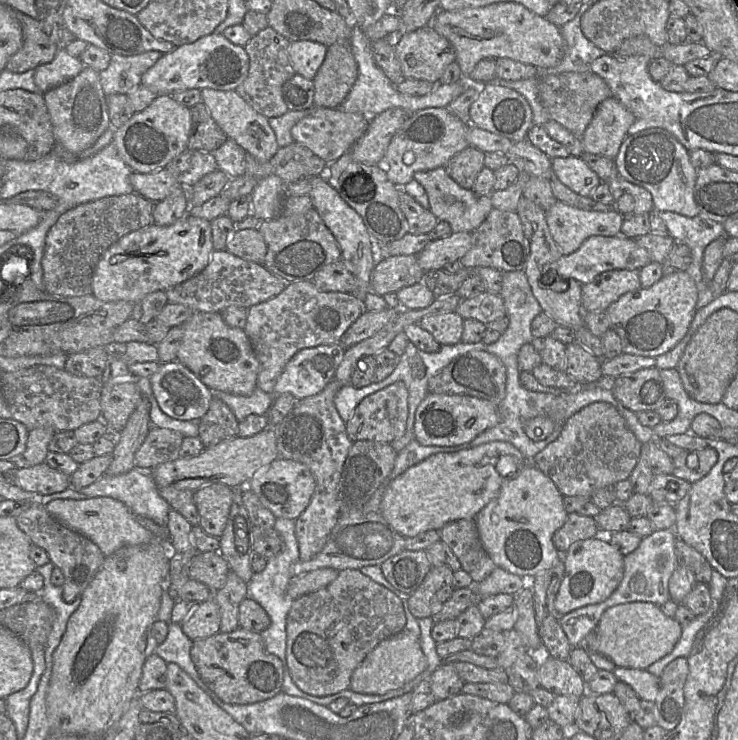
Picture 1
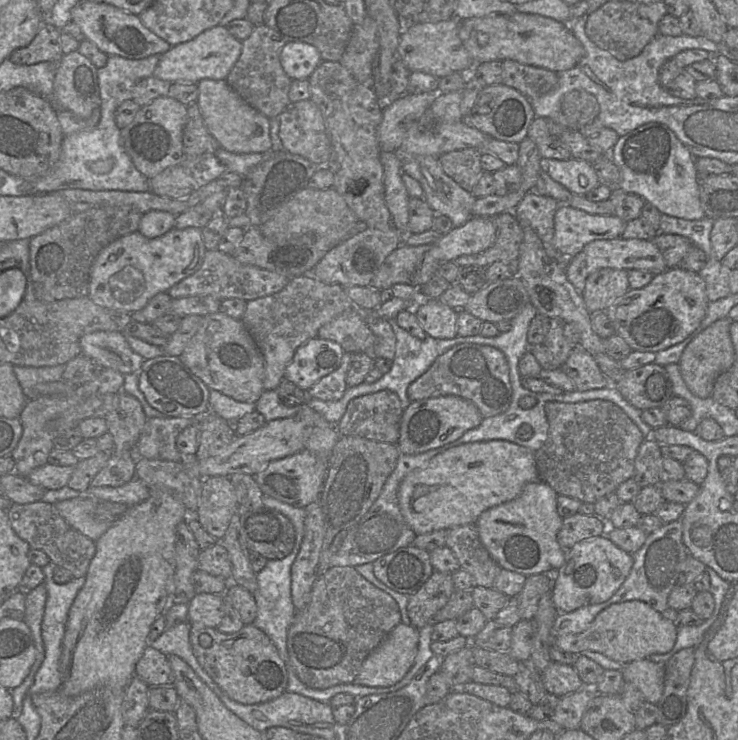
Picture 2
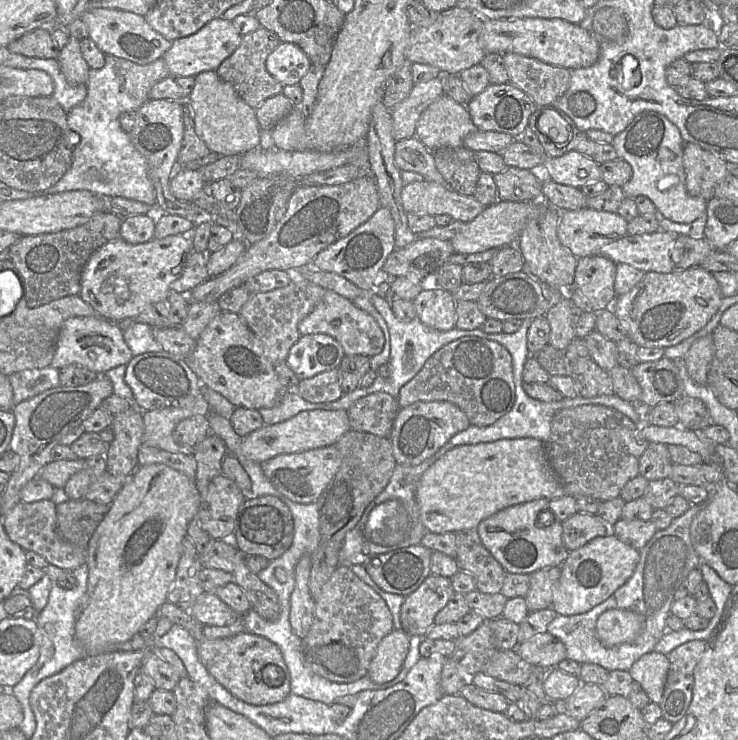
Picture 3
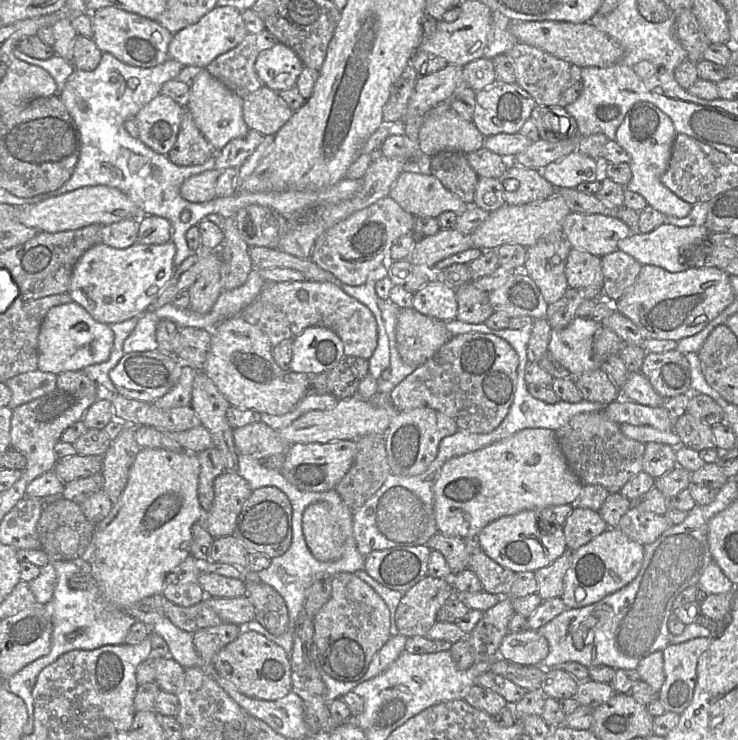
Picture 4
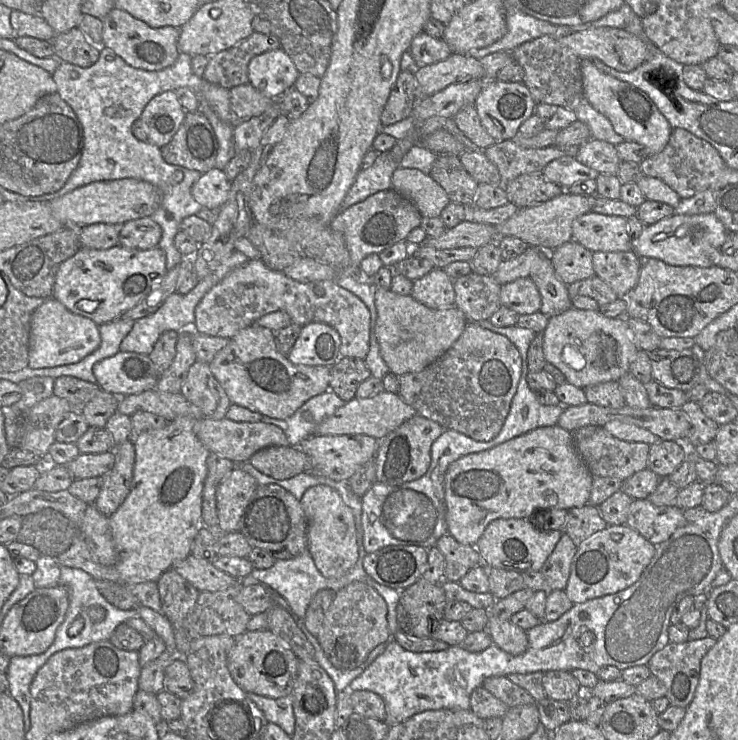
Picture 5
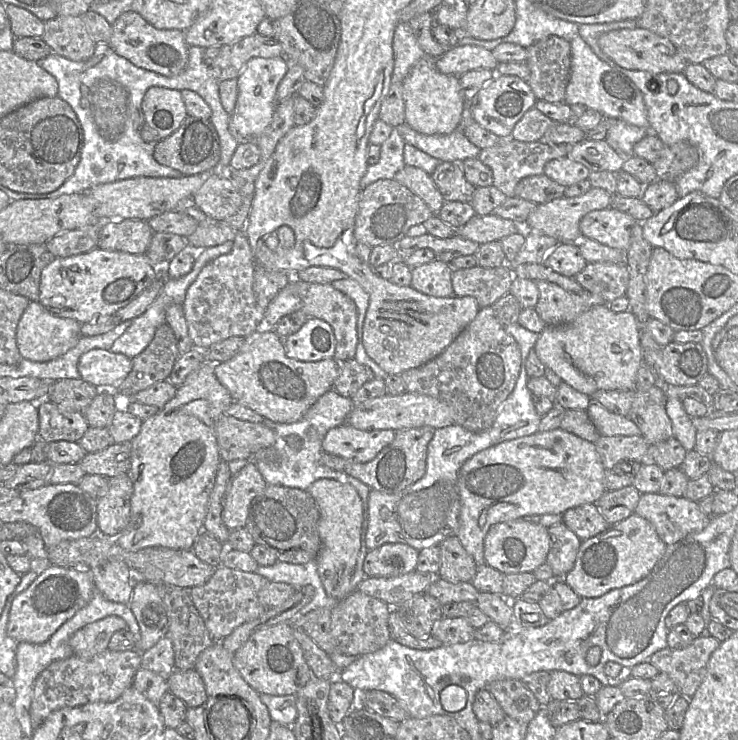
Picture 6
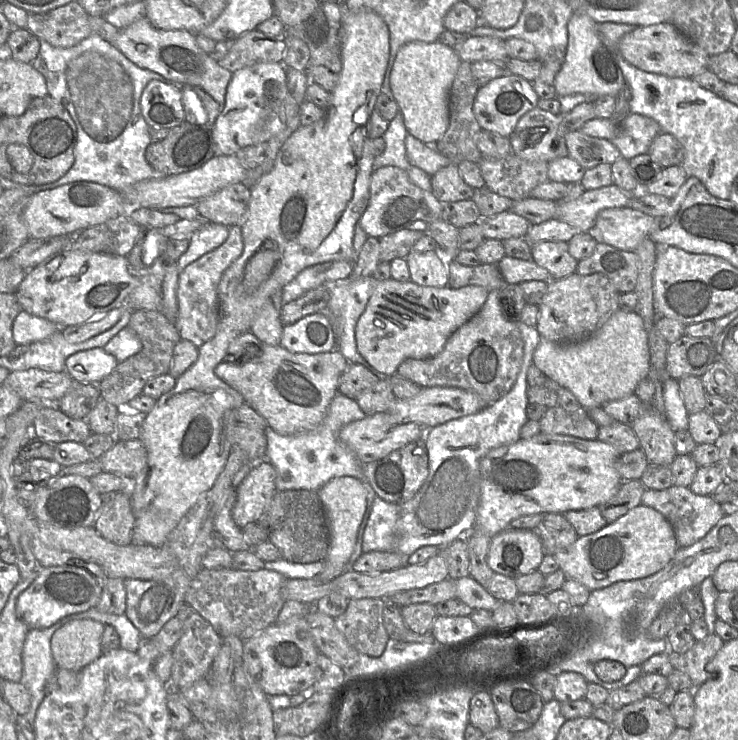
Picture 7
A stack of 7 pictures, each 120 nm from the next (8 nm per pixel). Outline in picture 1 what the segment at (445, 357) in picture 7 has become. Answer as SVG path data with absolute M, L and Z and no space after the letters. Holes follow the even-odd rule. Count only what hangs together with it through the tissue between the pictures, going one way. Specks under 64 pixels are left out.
M472 350L455 358L432 377L428 382L428 393L469 395L499 406L506 395L506 368L494 354Z

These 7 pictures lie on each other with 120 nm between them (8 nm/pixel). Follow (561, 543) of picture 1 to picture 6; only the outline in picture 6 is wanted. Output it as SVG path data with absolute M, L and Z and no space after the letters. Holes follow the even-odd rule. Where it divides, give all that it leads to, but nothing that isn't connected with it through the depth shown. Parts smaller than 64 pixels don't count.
M585 504L567 510L563 514L563 523L582 541L605 531L610 526L597 504Z

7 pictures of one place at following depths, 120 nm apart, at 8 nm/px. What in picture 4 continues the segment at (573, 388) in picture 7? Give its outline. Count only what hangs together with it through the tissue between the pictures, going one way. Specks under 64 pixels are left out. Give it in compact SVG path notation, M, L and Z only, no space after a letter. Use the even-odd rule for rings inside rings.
M576 316L566 327L551 330L548 351L571 373L572 377L600 369L610 355L619 355L623 345L621 338L602 323L589 317Z

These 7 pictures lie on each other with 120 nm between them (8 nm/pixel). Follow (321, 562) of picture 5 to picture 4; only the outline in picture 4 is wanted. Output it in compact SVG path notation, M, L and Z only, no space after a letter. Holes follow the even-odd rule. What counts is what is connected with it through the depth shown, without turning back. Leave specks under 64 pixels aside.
M312 503L305 509L302 516L302 531L315 559L330 562L341 557L344 537L326 503Z

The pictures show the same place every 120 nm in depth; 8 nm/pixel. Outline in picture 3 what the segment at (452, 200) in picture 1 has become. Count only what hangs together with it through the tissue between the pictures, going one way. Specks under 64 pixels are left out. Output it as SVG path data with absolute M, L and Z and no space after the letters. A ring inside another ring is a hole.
M416 136L396 141L394 161L401 171L416 172L422 175L424 180L446 185L435 166L433 152L427 149Z

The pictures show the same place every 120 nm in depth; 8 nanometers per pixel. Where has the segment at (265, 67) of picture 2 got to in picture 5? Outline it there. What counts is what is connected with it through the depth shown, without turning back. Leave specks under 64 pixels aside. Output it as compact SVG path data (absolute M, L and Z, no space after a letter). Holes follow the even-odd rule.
M253 31L236 45L210 56L202 77L227 89L247 84L248 64L251 58L276 48L280 48L280 41L272 33Z

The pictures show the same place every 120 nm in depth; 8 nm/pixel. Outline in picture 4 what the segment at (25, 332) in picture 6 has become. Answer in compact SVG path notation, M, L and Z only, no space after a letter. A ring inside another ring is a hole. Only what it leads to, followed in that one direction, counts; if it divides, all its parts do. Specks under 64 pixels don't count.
M75 302L52 307L46 314L39 333L38 370L59 375L66 371L82 371L85 367L109 359L114 333L109 325L97 322Z

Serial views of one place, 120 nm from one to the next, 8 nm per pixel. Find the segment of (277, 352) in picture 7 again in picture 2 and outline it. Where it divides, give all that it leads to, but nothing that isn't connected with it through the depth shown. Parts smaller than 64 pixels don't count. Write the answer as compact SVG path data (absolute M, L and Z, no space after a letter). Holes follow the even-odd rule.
M220 311L202 317L198 330L187 343L180 359L209 389L219 391L236 401L256 404L265 391L264 359L253 337L241 319L234 319Z

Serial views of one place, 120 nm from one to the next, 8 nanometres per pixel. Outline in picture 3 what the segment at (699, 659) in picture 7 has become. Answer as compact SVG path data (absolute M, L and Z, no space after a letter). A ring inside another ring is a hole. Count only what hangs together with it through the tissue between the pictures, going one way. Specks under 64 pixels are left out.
M692 640L667 655L669 669L659 705L662 718L672 724L678 722L687 712L693 695L694 669L706 648L705 641Z

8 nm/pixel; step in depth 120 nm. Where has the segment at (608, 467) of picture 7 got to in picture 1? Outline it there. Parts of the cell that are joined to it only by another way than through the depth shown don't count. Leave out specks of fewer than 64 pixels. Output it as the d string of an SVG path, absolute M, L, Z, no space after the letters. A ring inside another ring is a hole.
M493 441L451 453L431 455L408 468L387 486L380 511L384 519L405 538L429 530L440 531L447 523L460 519L475 519L476 515L500 492L503 484L517 476L527 464L521 452L509 442Z

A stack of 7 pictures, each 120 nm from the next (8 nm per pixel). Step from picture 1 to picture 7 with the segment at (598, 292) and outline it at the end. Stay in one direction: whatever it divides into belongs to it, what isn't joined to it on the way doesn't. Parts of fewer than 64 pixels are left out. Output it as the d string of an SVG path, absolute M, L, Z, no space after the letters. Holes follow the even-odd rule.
M564 241L532 243L531 259L545 268L553 280L565 278L577 270L578 261L569 253L568 244Z

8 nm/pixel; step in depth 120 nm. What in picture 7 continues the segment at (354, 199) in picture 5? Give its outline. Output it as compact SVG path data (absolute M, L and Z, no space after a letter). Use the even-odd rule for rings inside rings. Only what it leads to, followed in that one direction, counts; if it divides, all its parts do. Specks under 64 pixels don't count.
M399 112L395 118L389 121L387 130L383 138L385 140L384 152L375 157L373 169L385 166L395 166L404 170L408 170L411 166L406 155L405 139L408 131L404 125L404 120Z

